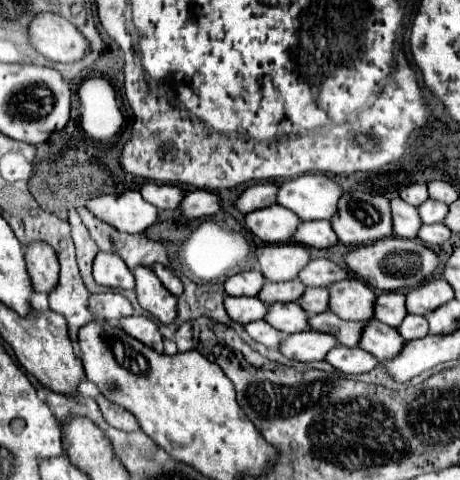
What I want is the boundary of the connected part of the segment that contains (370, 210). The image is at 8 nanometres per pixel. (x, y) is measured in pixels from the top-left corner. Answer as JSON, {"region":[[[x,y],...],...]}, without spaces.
{"region":[[[347,192],[343,200],[339,200],[339,212],[331,218],[331,224],[339,236],[339,240],[347,246],[369,244],[381,240],[383,236],[393,236],[393,218],[389,198],[371,192]]]}

